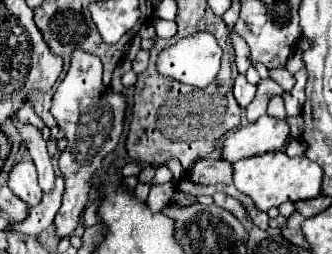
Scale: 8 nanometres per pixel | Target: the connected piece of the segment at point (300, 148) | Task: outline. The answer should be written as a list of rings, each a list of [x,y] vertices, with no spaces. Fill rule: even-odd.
[[[291,139],[285,149],[287,156],[303,156],[307,150],[307,143],[303,139]]]

